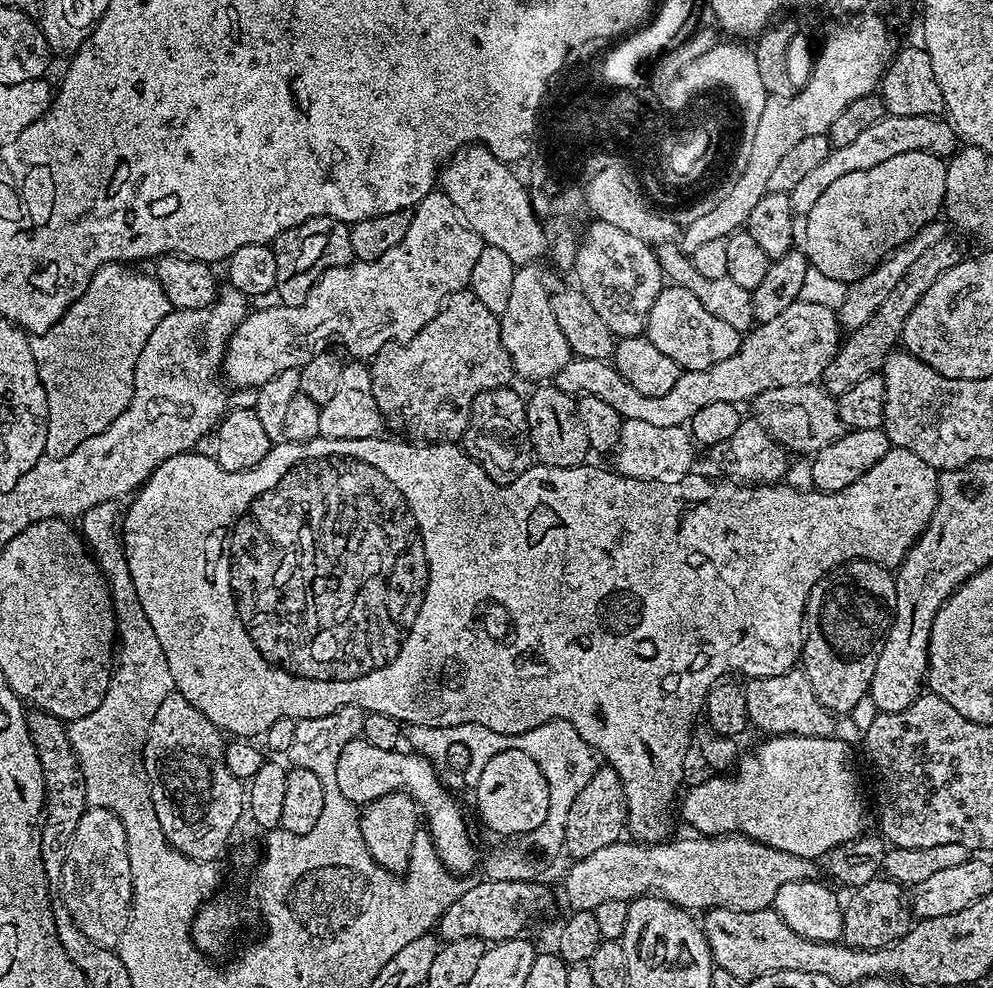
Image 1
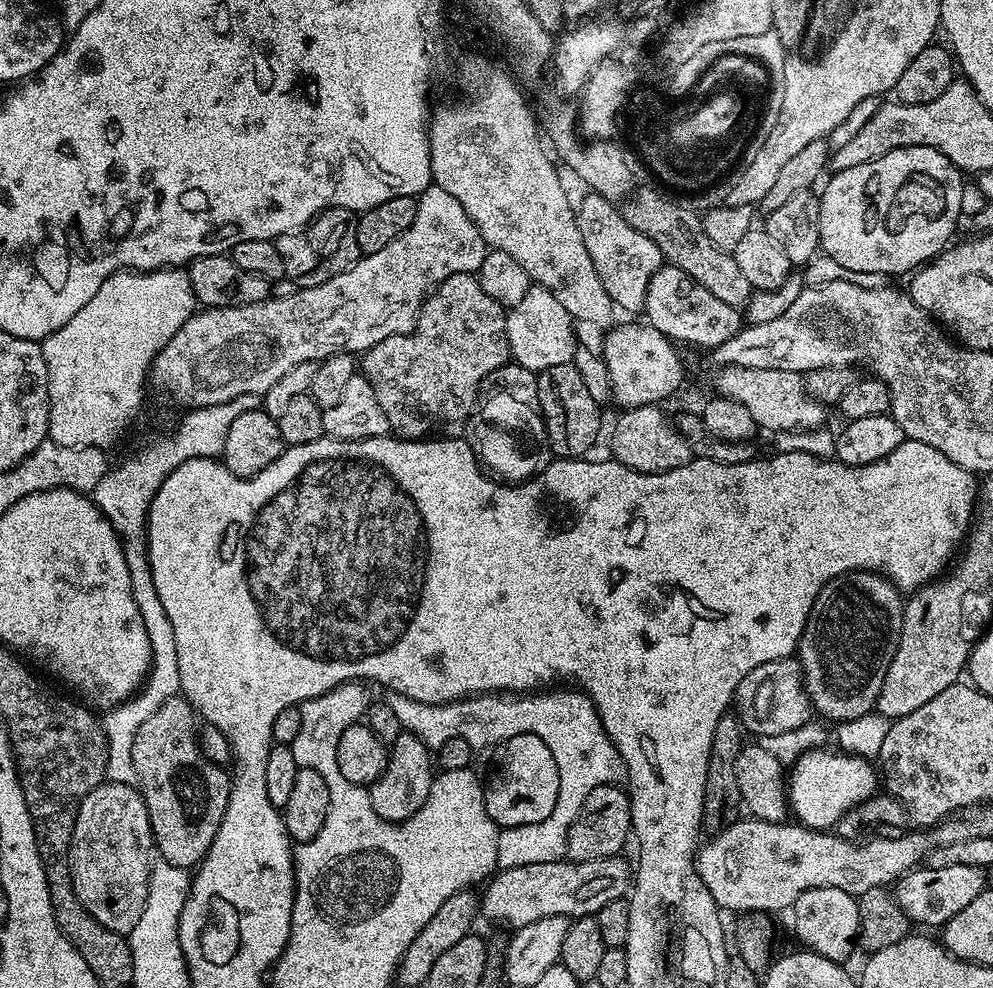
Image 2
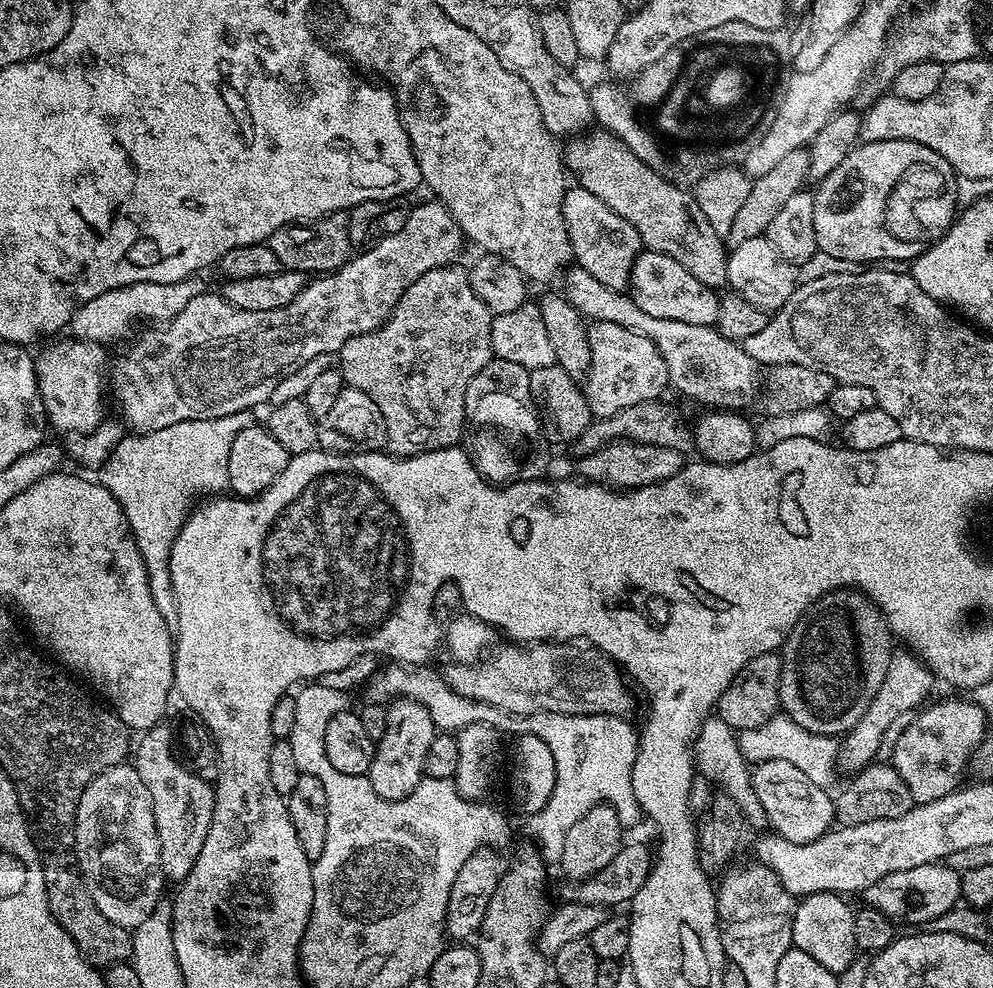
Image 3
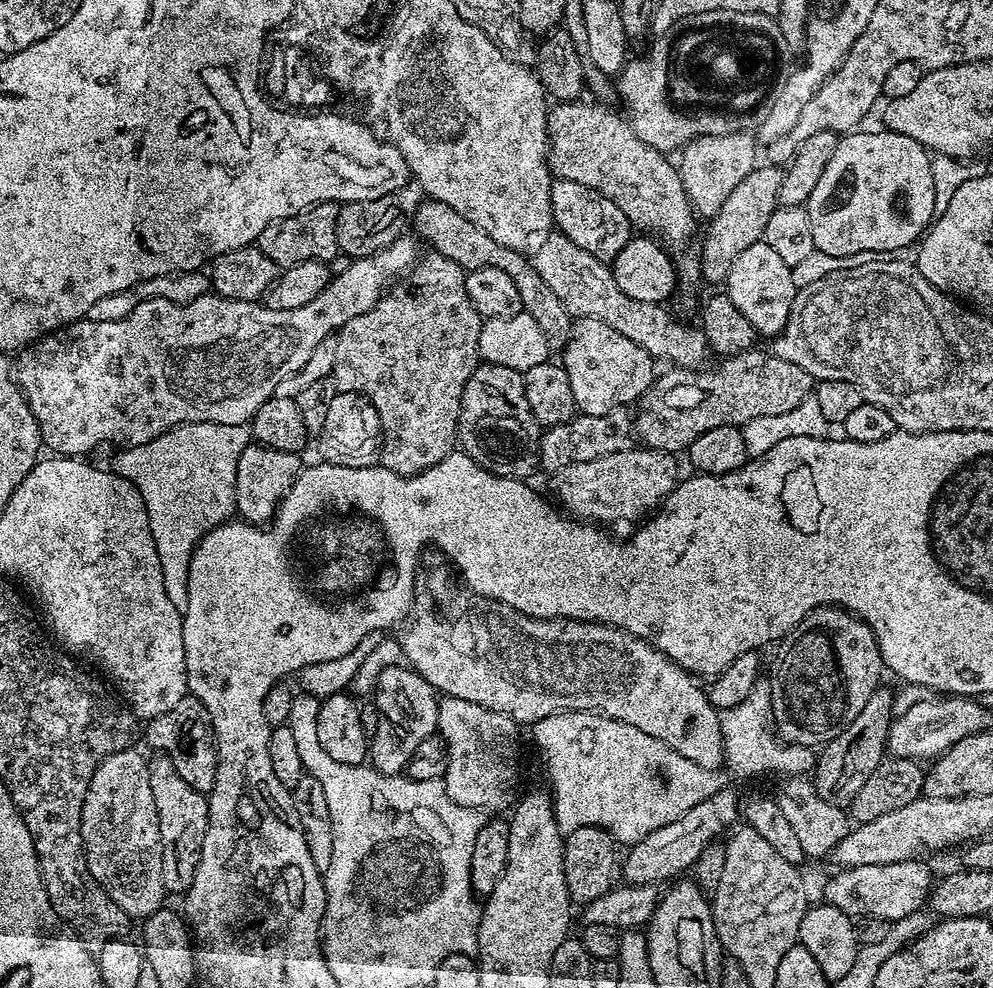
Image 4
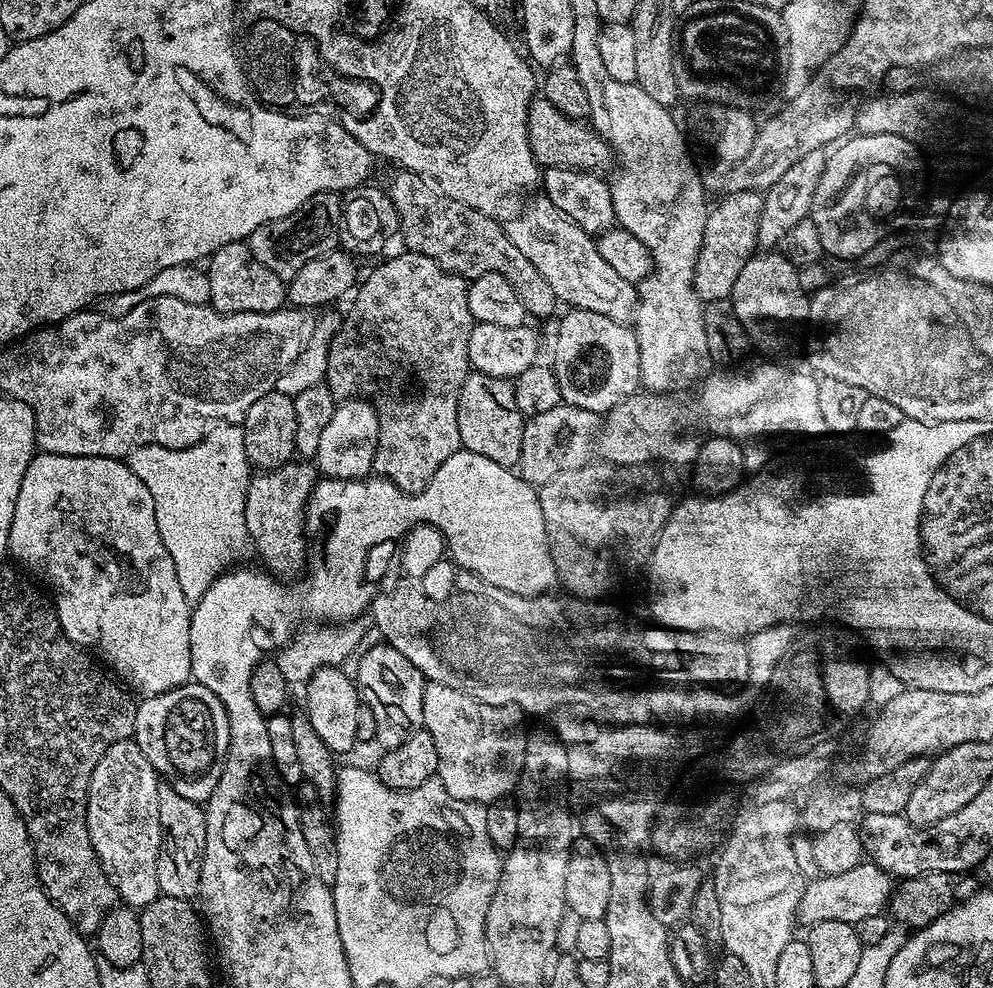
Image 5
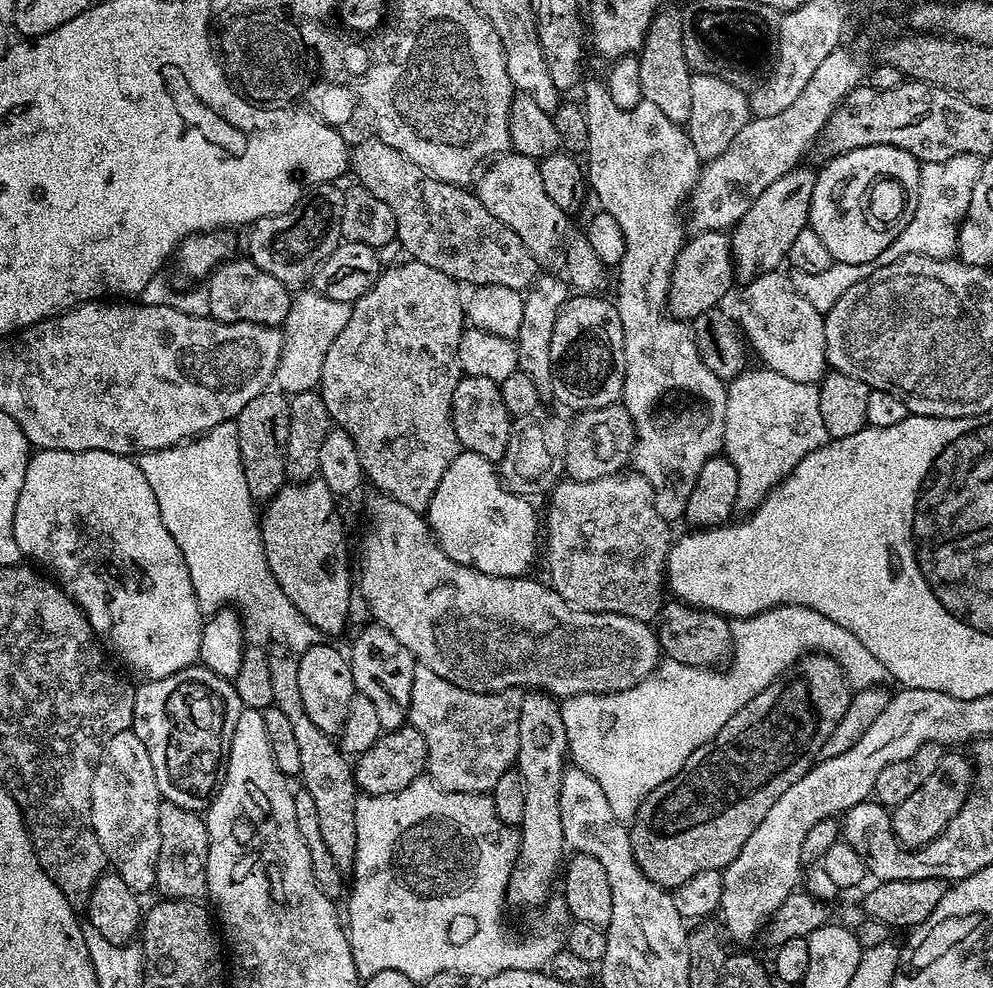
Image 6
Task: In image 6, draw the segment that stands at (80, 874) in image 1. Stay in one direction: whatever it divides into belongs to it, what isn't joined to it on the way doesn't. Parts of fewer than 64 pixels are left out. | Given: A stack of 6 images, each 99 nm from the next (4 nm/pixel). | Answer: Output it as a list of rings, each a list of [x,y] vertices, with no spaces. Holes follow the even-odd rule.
[[[134,731],[114,734],[104,747],[102,758],[96,767],[92,783],[92,825],[94,834],[98,834],[98,842],[104,851],[104,859],[110,865],[111,871],[130,886],[137,894],[153,891],[156,888],[156,867],[158,854],[162,846],[162,838],[158,834],[158,810],[162,797],[158,790],[158,782],[154,778],[154,766],[150,762],[150,754],[146,754],[146,746],[142,738]]]

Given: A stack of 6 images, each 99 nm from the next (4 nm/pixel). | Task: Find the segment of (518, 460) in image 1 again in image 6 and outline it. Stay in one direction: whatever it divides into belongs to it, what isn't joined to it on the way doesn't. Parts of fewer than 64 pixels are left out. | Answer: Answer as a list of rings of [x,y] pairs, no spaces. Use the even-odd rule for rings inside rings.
[[[461,375],[458,386],[454,386],[452,421],[454,434],[458,434],[458,442],[463,451],[482,454],[482,458],[493,462],[500,461],[510,442],[513,419],[506,410],[506,402],[502,402],[500,381]]]

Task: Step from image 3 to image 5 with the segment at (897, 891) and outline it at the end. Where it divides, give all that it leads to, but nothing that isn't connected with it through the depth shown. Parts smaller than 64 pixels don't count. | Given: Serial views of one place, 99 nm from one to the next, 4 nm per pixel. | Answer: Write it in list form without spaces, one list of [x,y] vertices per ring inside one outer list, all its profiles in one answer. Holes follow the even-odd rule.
[[[871,862],[860,863],[854,870],[844,871],[843,874],[821,875],[817,880],[805,883],[798,902],[796,923],[805,929],[818,922],[846,922],[855,926],[862,922],[862,918],[874,918],[887,909],[893,887],[893,876]]]

